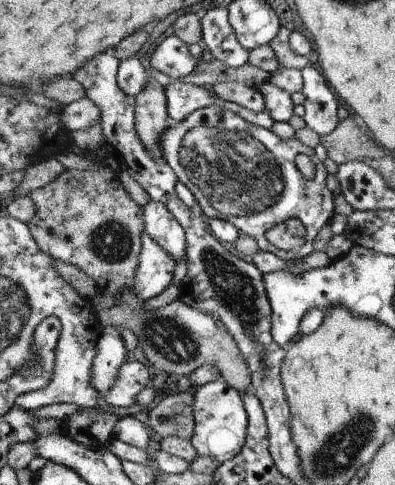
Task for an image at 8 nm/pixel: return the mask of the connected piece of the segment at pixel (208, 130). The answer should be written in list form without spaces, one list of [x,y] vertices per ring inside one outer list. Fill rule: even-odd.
[[[209,106],[200,110],[195,110],[192,114],[189,114],[184,118],[182,122],[171,123],[166,132],[162,134],[160,138],[160,147],[161,155],[164,160],[167,161],[168,165],[171,165],[172,170],[174,170],[177,180],[183,182],[186,185],[186,188],[189,188],[192,191],[192,194],[196,197],[196,200],[199,202],[200,208],[204,210],[204,214],[208,218],[218,218],[222,220],[228,220],[230,224],[236,225],[236,228],[240,229],[241,234],[248,235],[257,242],[257,245],[262,251],[272,251],[278,258],[282,260],[302,260],[302,258],[308,256],[312,250],[314,250],[314,238],[318,236],[320,228],[326,226],[326,224],[332,224],[332,220],[336,220],[336,202],[334,198],[338,193],[335,184],[335,178],[332,175],[329,175],[328,168],[325,167],[324,162],[320,162],[320,158],[316,156],[315,149],[306,146],[303,142],[300,142],[296,137],[290,140],[282,140],[280,136],[276,136],[276,133],[272,132],[270,129],[262,128],[260,125],[251,124],[251,121],[244,120],[244,117],[238,116],[231,109],[224,109],[219,106]],[[298,153],[304,153],[316,166],[316,174],[314,175],[314,180],[308,180],[302,176],[302,172],[298,170],[295,163],[295,156]],[[290,218],[298,218],[302,221],[306,229],[304,246],[300,250],[284,251],[282,249],[276,248],[266,240],[266,232],[270,230],[273,226],[276,226],[278,223],[284,222]]]

